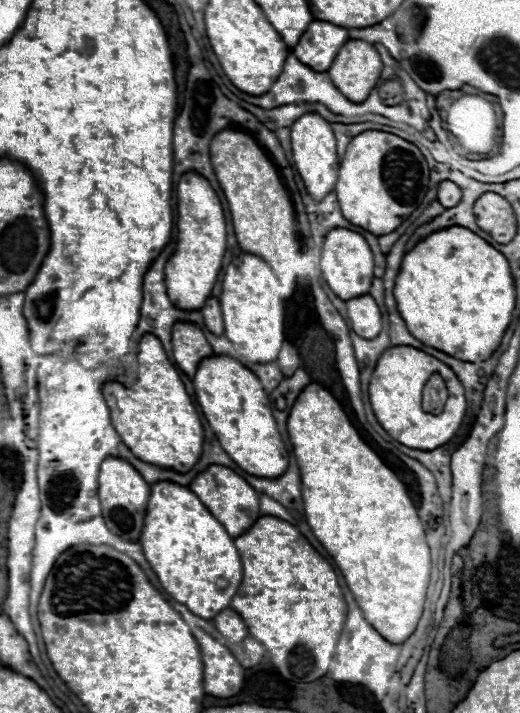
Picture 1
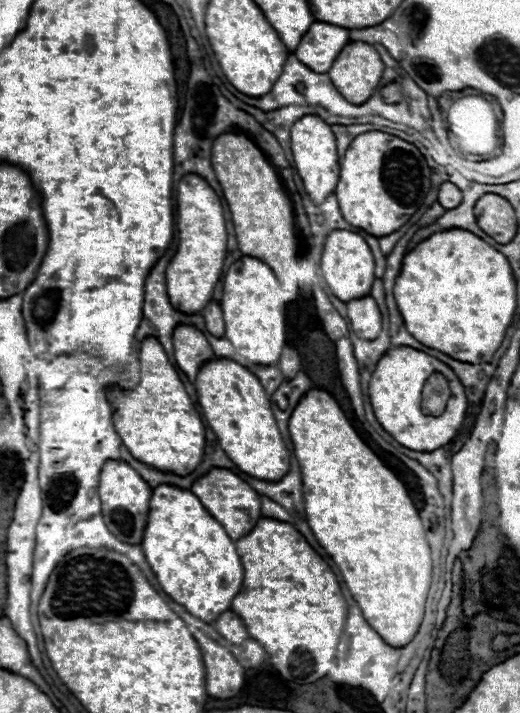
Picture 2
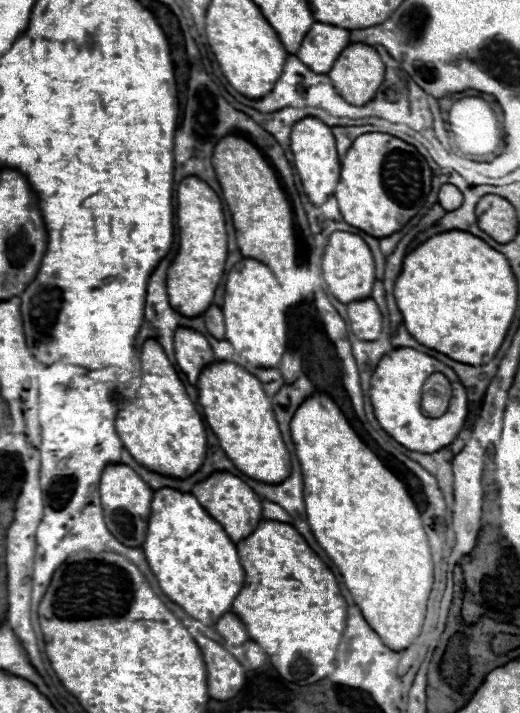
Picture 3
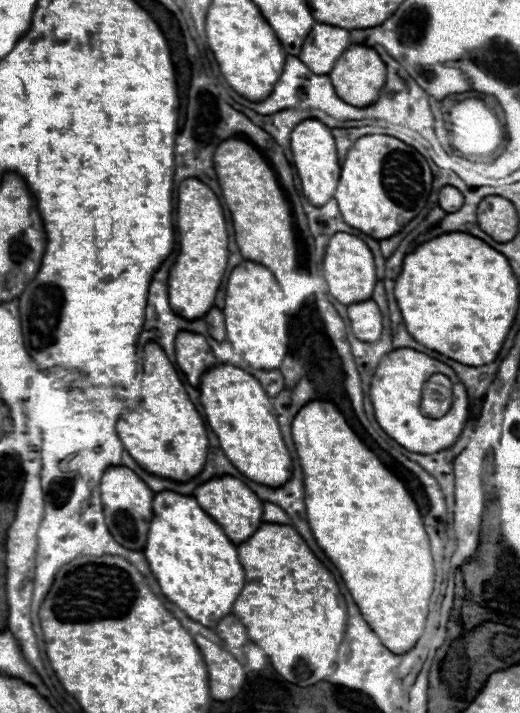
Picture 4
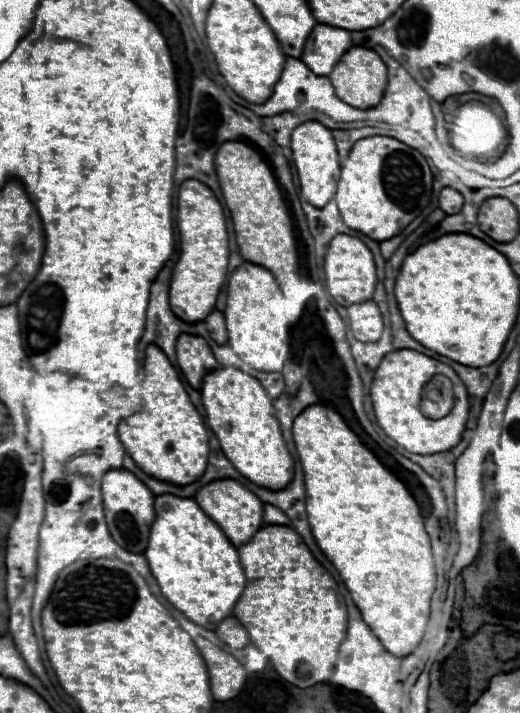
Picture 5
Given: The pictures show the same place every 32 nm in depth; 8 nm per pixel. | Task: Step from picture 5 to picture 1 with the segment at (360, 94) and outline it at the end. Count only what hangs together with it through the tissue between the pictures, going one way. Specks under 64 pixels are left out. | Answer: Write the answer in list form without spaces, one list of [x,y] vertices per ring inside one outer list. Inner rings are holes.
[[[348,40],[348,44],[340,48],[328,74],[348,100],[360,104],[368,98],[372,88],[376,88],[382,68],[384,64],[372,44],[364,40]]]

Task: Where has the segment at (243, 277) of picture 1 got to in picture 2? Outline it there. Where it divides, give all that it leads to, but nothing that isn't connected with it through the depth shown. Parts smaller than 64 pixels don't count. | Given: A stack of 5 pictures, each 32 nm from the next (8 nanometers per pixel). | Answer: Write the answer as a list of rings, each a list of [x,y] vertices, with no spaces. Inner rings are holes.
[[[242,256],[234,262],[224,278],[222,314],[226,324],[224,338],[232,342],[238,354],[256,366],[278,364],[286,344],[286,310],[282,288],[270,266],[252,256]]]

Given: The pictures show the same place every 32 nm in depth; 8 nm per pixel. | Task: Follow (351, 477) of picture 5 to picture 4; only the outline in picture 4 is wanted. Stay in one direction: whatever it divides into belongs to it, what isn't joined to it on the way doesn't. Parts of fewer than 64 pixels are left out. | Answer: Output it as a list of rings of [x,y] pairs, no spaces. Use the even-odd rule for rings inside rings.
[[[308,402],[292,420],[292,438],[304,472],[307,522],[318,546],[340,572],[364,620],[370,624],[376,636],[380,636],[382,644],[398,656],[406,654],[424,634],[428,602],[434,590],[434,560],[430,540],[416,502],[404,484],[384,468],[374,452],[362,444],[332,402]]]

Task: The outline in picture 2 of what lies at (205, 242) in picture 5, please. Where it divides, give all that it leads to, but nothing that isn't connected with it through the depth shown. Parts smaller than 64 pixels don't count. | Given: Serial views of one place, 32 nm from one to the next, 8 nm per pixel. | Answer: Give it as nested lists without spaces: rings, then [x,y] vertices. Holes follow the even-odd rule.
[[[184,176],[178,182],[178,252],[168,264],[166,288],[170,304],[184,314],[198,314],[212,300],[214,286],[218,284],[226,256],[226,222],[218,194],[200,176]]]

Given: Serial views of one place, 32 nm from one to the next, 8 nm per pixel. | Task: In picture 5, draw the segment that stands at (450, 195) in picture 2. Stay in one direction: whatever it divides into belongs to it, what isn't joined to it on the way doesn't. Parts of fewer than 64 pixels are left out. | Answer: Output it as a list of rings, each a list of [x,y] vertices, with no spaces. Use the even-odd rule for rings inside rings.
[[[442,188],[438,202],[440,202],[442,212],[446,212],[446,214],[456,214],[464,206],[464,198],[454,188]]]

